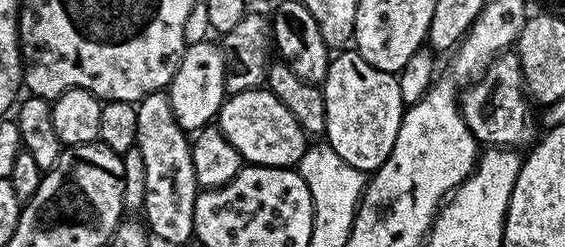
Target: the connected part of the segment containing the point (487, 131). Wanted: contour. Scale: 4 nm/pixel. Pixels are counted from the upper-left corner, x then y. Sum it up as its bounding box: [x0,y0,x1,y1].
[459,49,537,149]

